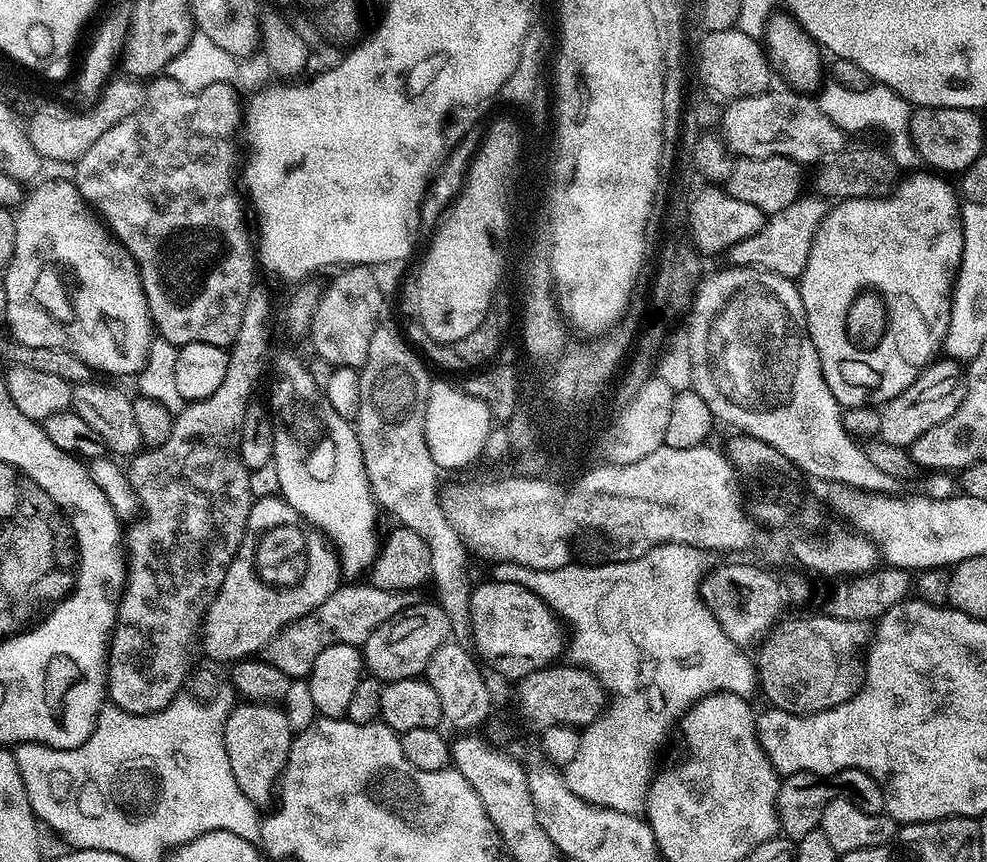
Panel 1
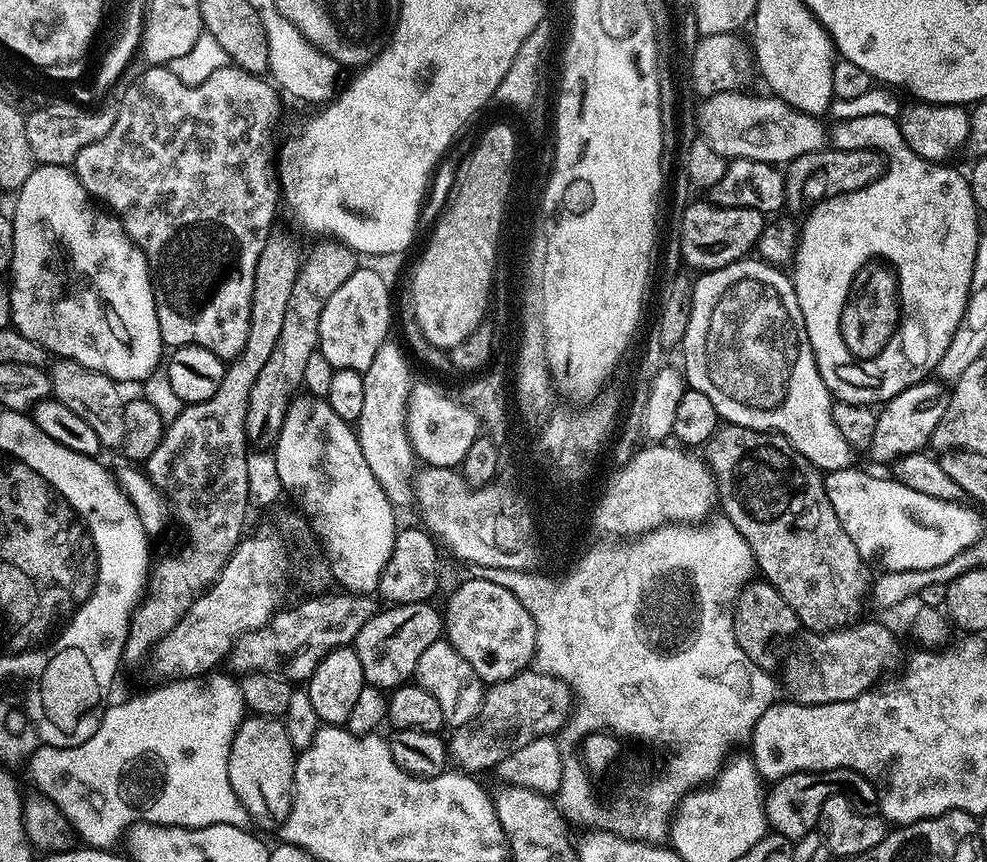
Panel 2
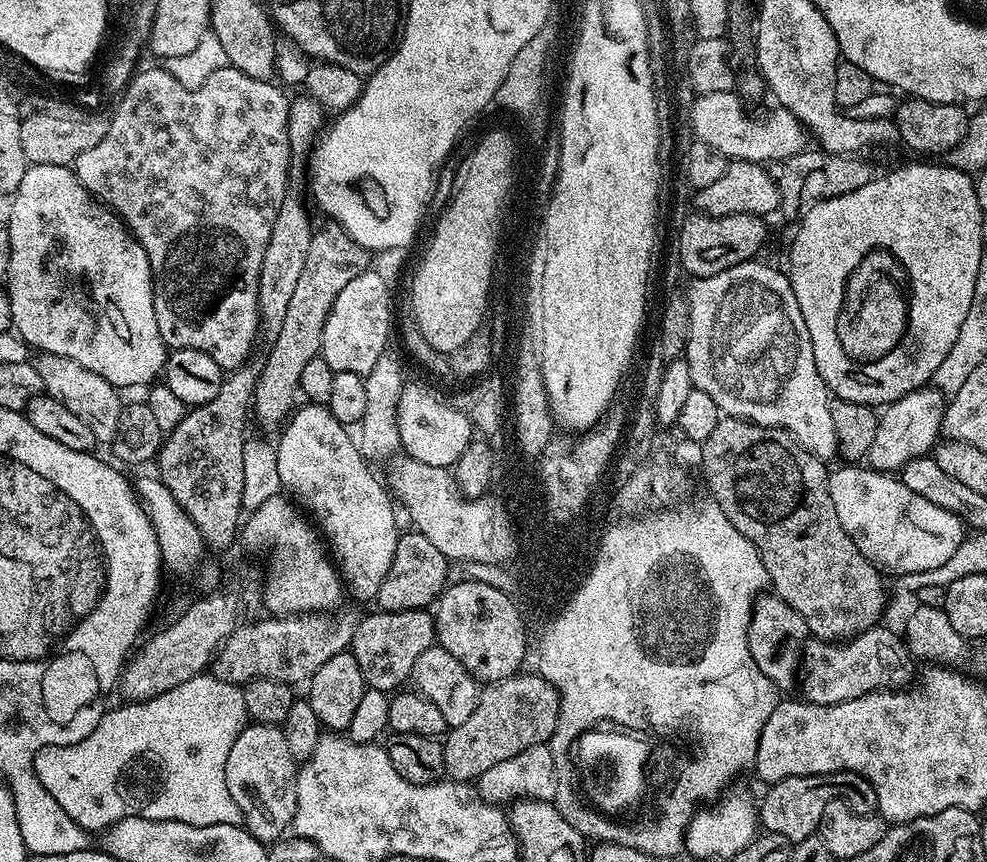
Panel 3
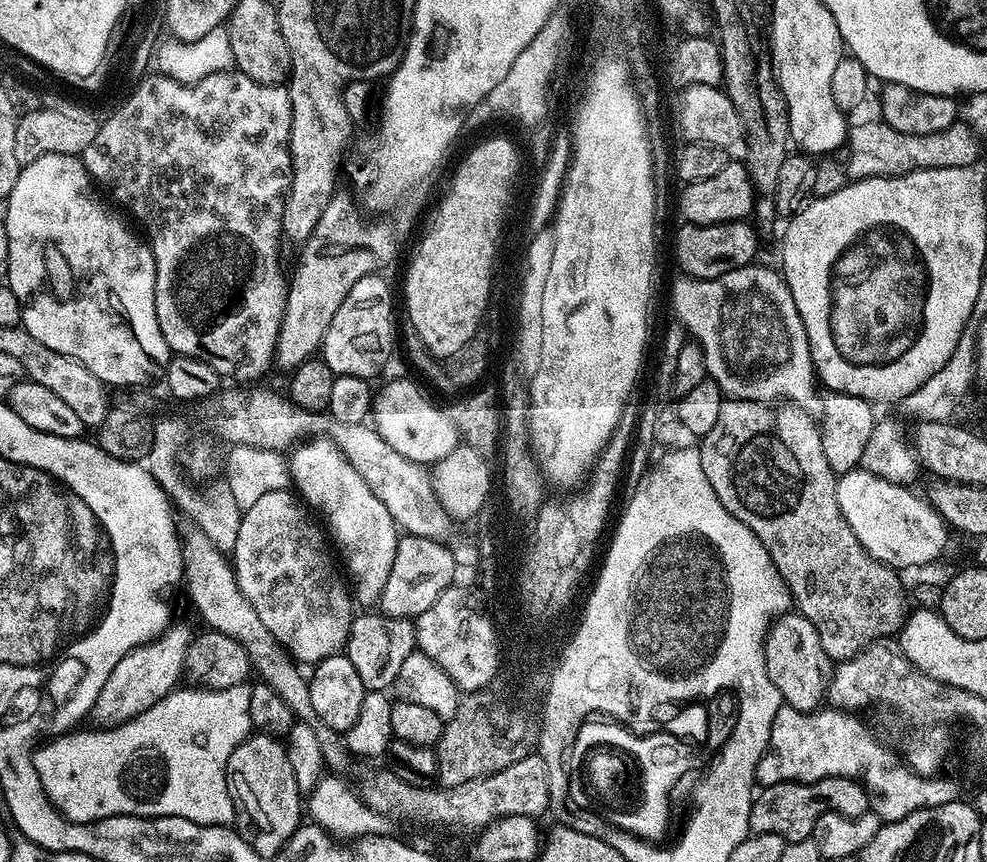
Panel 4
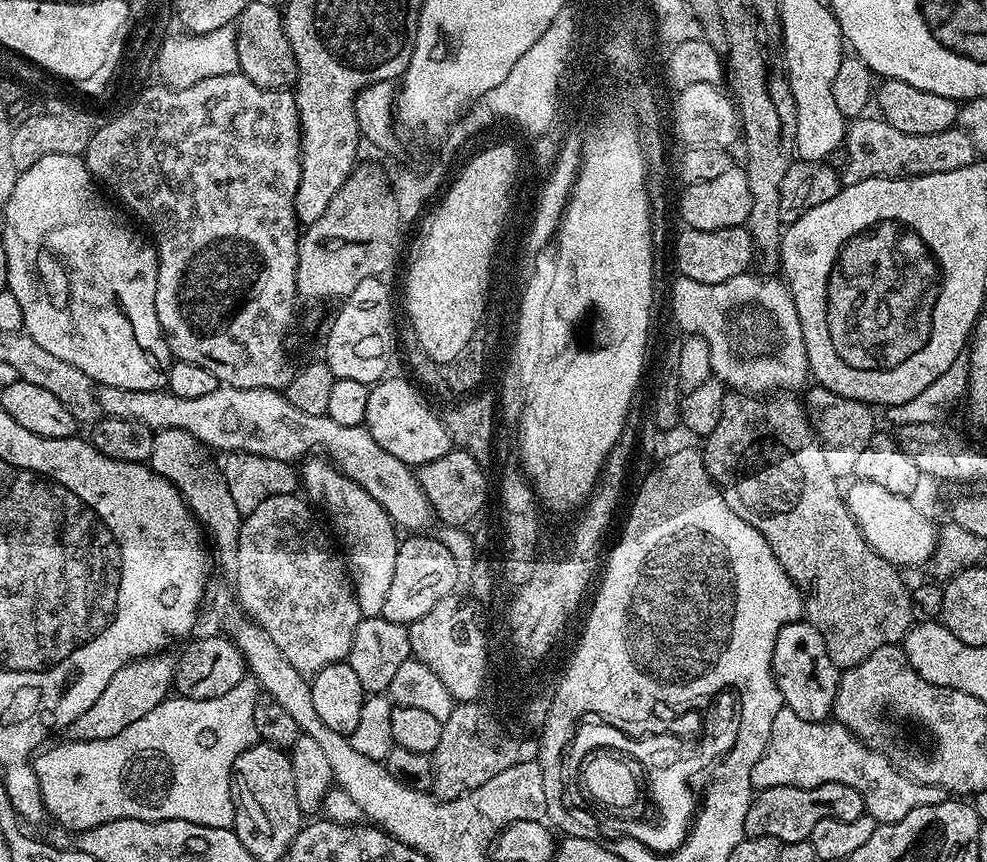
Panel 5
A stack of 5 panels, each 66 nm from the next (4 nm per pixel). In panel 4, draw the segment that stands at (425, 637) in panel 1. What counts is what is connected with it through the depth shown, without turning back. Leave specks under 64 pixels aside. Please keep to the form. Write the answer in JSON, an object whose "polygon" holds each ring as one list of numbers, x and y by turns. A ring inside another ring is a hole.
{"polygon":[[376,610,365,612,368,612,365,616,357,615,353,619,348,631,346,655,350,662,354,662,354,670,358,670,358,678,362,678,364,689,369,692,383,692,395,685,398,670,402,670,402,662,406,662,406,658,417,651,416,626,411,619,385,616]]}

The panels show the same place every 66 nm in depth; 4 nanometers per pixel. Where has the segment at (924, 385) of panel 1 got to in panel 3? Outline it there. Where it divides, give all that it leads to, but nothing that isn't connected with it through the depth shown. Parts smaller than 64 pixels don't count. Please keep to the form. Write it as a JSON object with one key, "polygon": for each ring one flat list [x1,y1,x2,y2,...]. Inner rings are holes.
{"polygon":[[925,386,887,405,879,413,876,421,874,442,870,445,866,457,867,467,892,474,906,462,919,456,929,455,938,443,945,403,944,394,935,386]]}

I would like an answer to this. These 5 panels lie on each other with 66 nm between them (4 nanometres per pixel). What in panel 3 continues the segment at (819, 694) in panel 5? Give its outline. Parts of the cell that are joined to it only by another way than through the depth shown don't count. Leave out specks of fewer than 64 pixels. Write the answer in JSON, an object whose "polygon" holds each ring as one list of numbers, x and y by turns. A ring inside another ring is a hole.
{"polygon":[[763,593,753,601,751,622,748,624,747,644,759,670,770,678,777,689,784,690,794,682,794,676,800,668,803,646,810,633,805,619,793,607,771,593]]}

